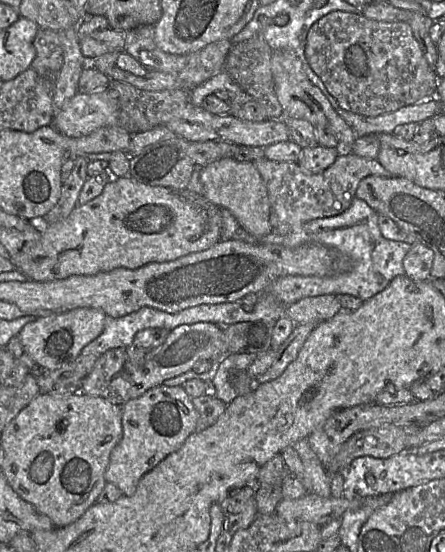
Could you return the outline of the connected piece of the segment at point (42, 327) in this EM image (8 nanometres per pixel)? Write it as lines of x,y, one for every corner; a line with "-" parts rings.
77,308
65,313
38,317
27,323
16,336
29,357
44,371
73,363
81,350
104,329
105,313
93,308

